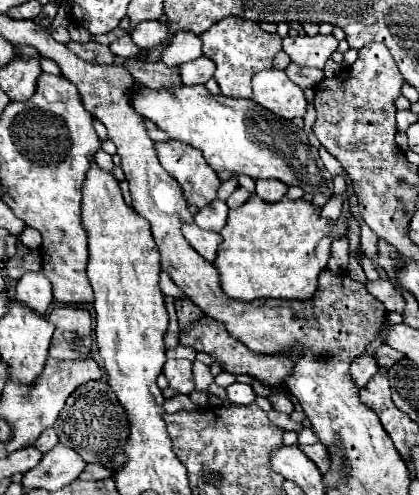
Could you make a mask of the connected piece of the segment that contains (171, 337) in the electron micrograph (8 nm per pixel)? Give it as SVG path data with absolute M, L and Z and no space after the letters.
M166 297L166 307L168 307L168 317L170 317L170 325L168 325L168 333L164 337L166 347L172 349L178 345L178 321L176 321L176 311L174 311L174 299Z

